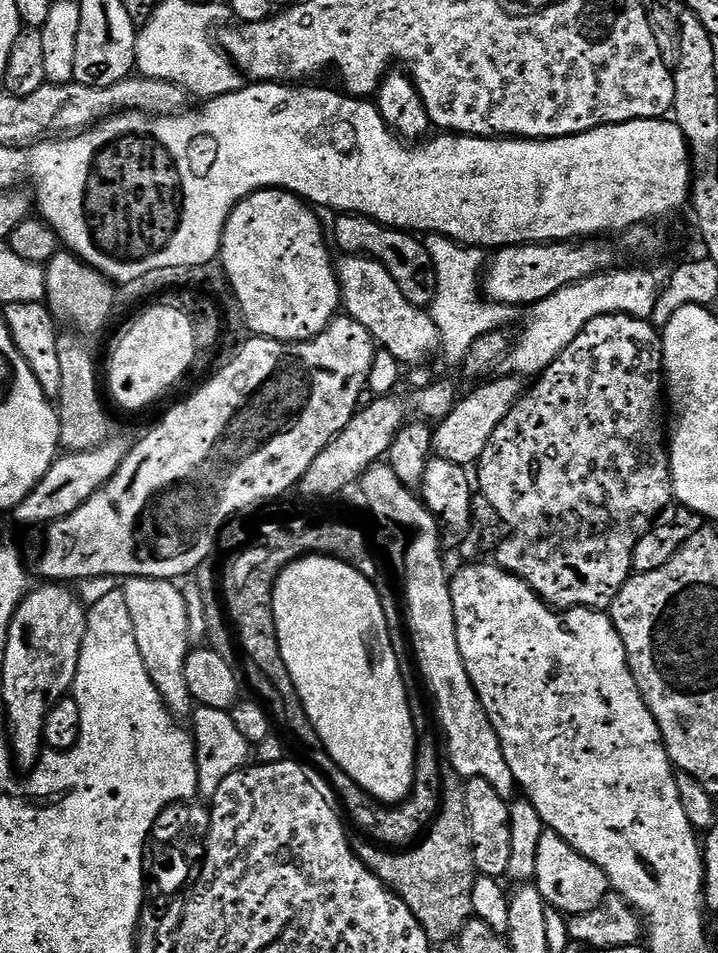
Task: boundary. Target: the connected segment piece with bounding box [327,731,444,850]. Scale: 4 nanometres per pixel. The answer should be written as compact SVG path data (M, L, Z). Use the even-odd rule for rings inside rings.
M421 731L418 736L416 750L416 780L412 783L412 794L407 800L401 800L398 806L385 806L379 800L369 798L344 771L335 766L329 767L327 787L336 791L335 799L348 811L347 819L357 824L366 835L388 848L407 849L417 843L424 833L432 827L440 811L440 793L444 790L444 772L442 764L442 748L436 745L436 736L432 732Z

